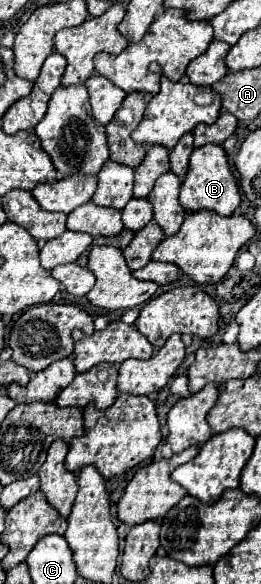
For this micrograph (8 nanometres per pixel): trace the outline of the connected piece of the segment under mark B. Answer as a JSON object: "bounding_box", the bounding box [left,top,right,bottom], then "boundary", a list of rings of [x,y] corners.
{"bounding_box":[179,145,241,217],"boundary":[[[203,145],[191,153],[189,159],[189,171],[183,177],[181,191],[179,191],[179,203],[187,213],[195,211],[215,211],[223,217],[233,215],[233,211],[241,203],[241,193],[237,187],[237,181],[231,173],[231,167],[227,163],[227,155],[221,145]]]}

